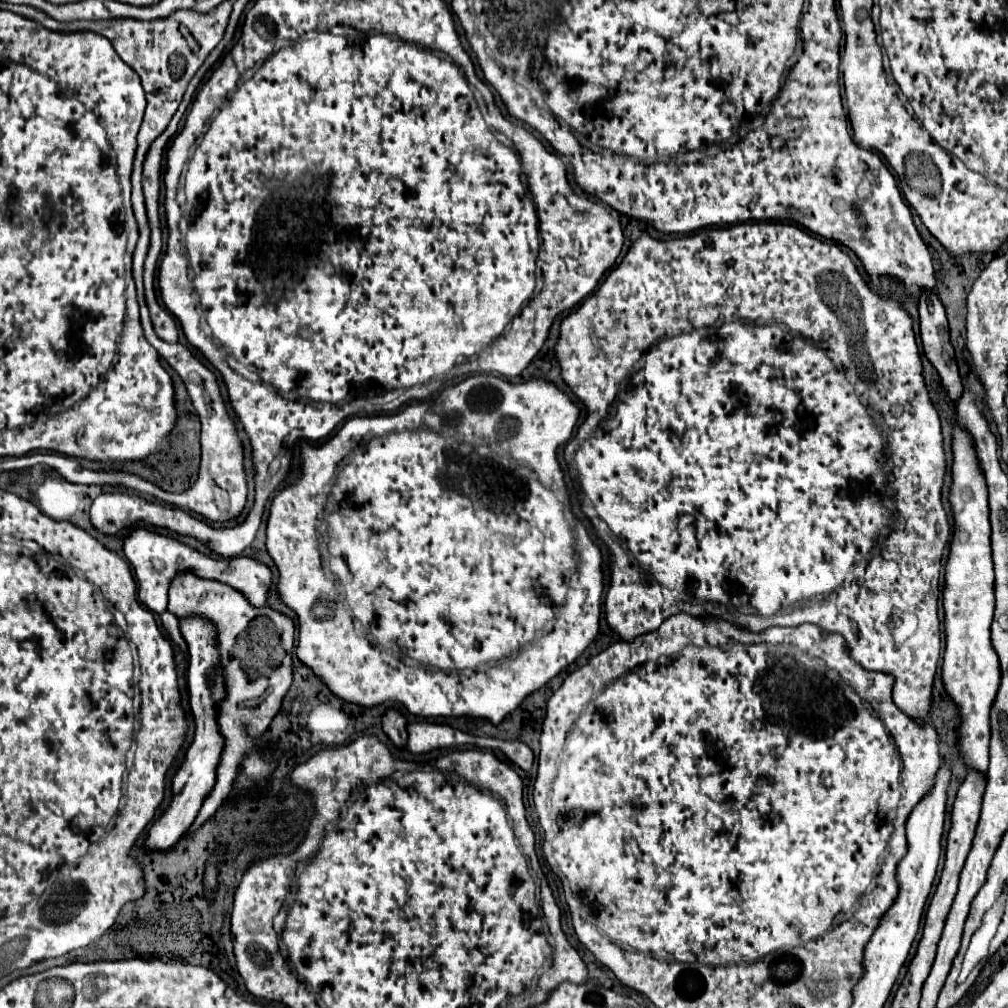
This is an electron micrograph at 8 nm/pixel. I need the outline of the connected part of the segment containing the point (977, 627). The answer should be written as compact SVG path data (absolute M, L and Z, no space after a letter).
M958 417L952 419L952 483L950 483L950 509L954 515L954 535L950 541L950 553L946 561L944 577L944 625L946 625L946 651L942 665L942 679L948 695L960 707L960 751L970 769L988 769L988 745L990 745L990 709L1000 687L1000 661L990 637L990 625L994 619L994 569L990 555L990 509L988 509L988 489L984 471L976 457L972 435L960 425Z

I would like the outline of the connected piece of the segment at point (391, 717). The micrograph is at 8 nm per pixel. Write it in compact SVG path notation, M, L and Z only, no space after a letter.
M390 709L384 713L382 717L382 729L384 733L390 737L390 741L396 745L396 747L404 747L406 741L408 741L408 733L406 733L406 719L400 711L396 709Z

